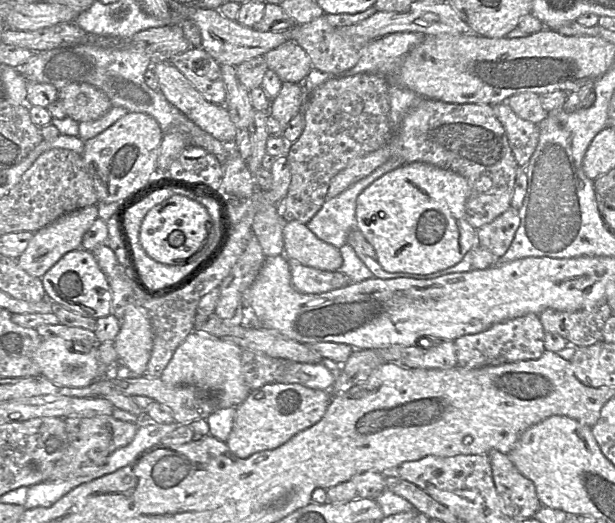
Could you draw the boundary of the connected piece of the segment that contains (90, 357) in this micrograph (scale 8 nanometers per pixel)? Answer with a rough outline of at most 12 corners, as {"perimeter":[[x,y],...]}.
{"perimeter":[[59,337],[35,352],[41,375],[56,385],[106,380],[98,346]]}

